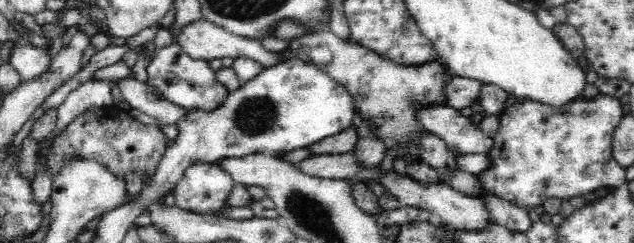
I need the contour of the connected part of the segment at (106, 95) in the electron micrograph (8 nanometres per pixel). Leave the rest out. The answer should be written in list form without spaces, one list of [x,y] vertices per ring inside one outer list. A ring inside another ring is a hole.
[[[91,79],[76,90],[72,90],[60,104],[57,109],[57,122],[55,130],[46,137],[46,142],[51,138],[55,138],[55,134],[59,134],[59,130],[63,130],[67,126],[67,122],[71,122],[71,118],[75,118],[77,114],[83,114],[83,110],[91,108],[91,106],[111,106],[113,99],[111,98],[111,83],[107,80]]]

